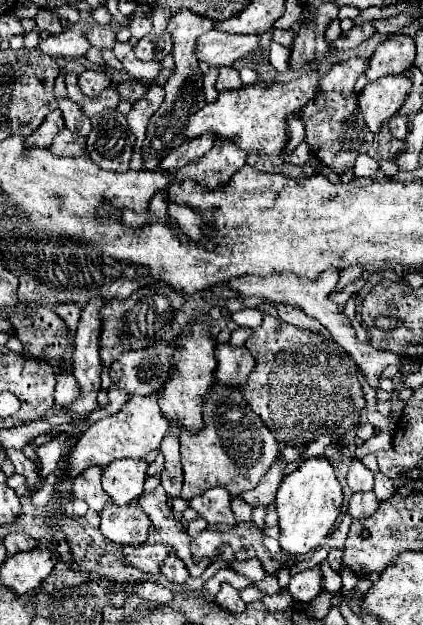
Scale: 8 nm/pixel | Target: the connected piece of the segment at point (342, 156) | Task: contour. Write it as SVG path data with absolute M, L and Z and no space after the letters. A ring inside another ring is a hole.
M350 58L346 62L334 64L330 72L324 78L320 78L318 96L302 108L302 122L306 124L306 144L310 146L318 162L332 168L338 174L352 170L358 154L368 154L374 160L394 160L406 148L406 144L400 140L378 138L380 134L372 134L366 128L362 114L358 112L354 82L360 74L364 74L366 64L368 60L364 58Z

